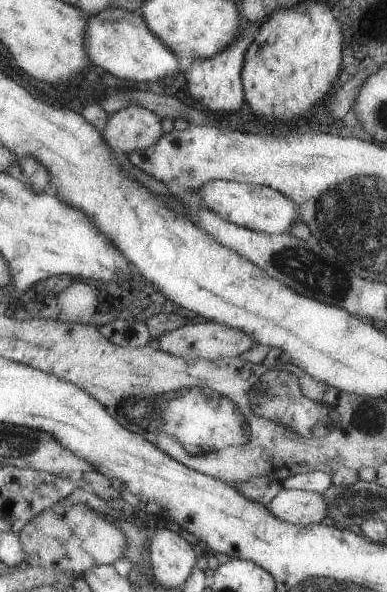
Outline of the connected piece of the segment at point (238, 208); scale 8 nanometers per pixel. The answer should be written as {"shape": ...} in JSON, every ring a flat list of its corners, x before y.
{"shape":[[215,179,202,184,198,189,198,195,207,208,238,227,247,227,267,234,279,234,287,233,293,222,302,222,298,216,298,206,271,187]]}

